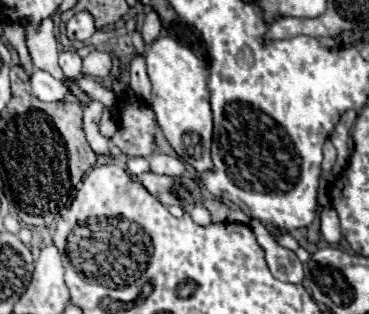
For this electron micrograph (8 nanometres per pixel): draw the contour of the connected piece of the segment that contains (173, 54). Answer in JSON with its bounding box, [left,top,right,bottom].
[145,35,213,172]

